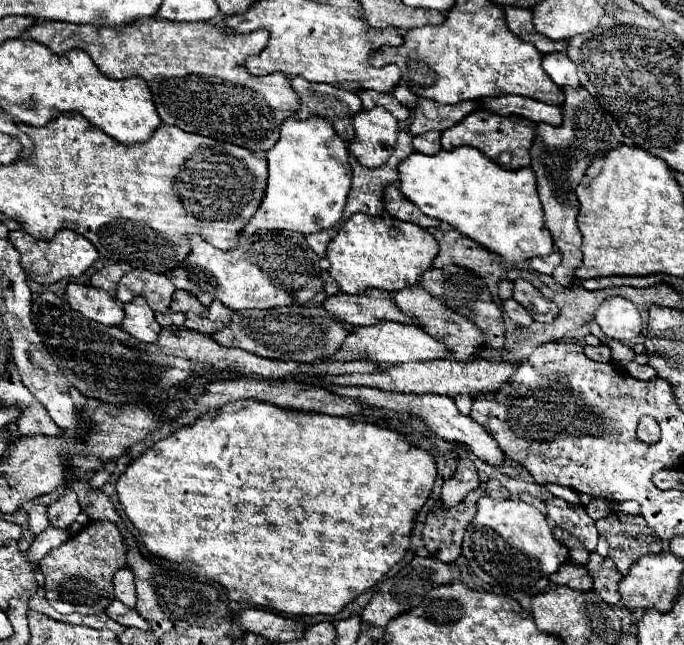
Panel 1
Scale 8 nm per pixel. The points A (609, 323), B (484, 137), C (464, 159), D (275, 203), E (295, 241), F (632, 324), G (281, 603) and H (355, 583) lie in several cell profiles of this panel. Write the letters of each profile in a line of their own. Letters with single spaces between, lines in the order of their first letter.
A F
B
C
D
E
G H

